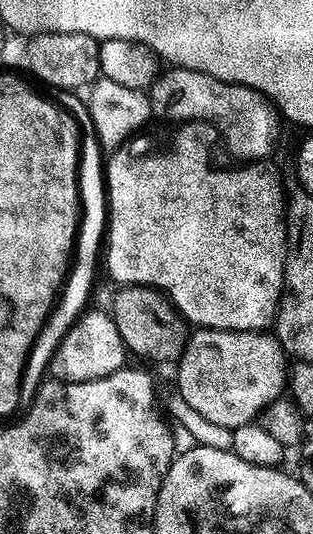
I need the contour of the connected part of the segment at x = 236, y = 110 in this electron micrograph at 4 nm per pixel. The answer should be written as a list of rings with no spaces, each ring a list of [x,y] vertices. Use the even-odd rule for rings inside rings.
[[[167,67],[160,72],[149,90],[151,111],[156,118],[164,117],[167,121],[179,121],[175,123],[199,123],[195,121],[208,121],[219,128],[221,136],[227,140],[227,149],[235,157],[243,157],[244,162],[254,163],[270,158],[270,153],[275,149],[275,140],[279,137],[279,125],[281,126],[281,114],[272,105],[271,100],[256,89],[250,89],[244,85],[230,85],[221,79],[213,79],[213,75],[205,75],[201,71],[189,71],[178,67]]]

